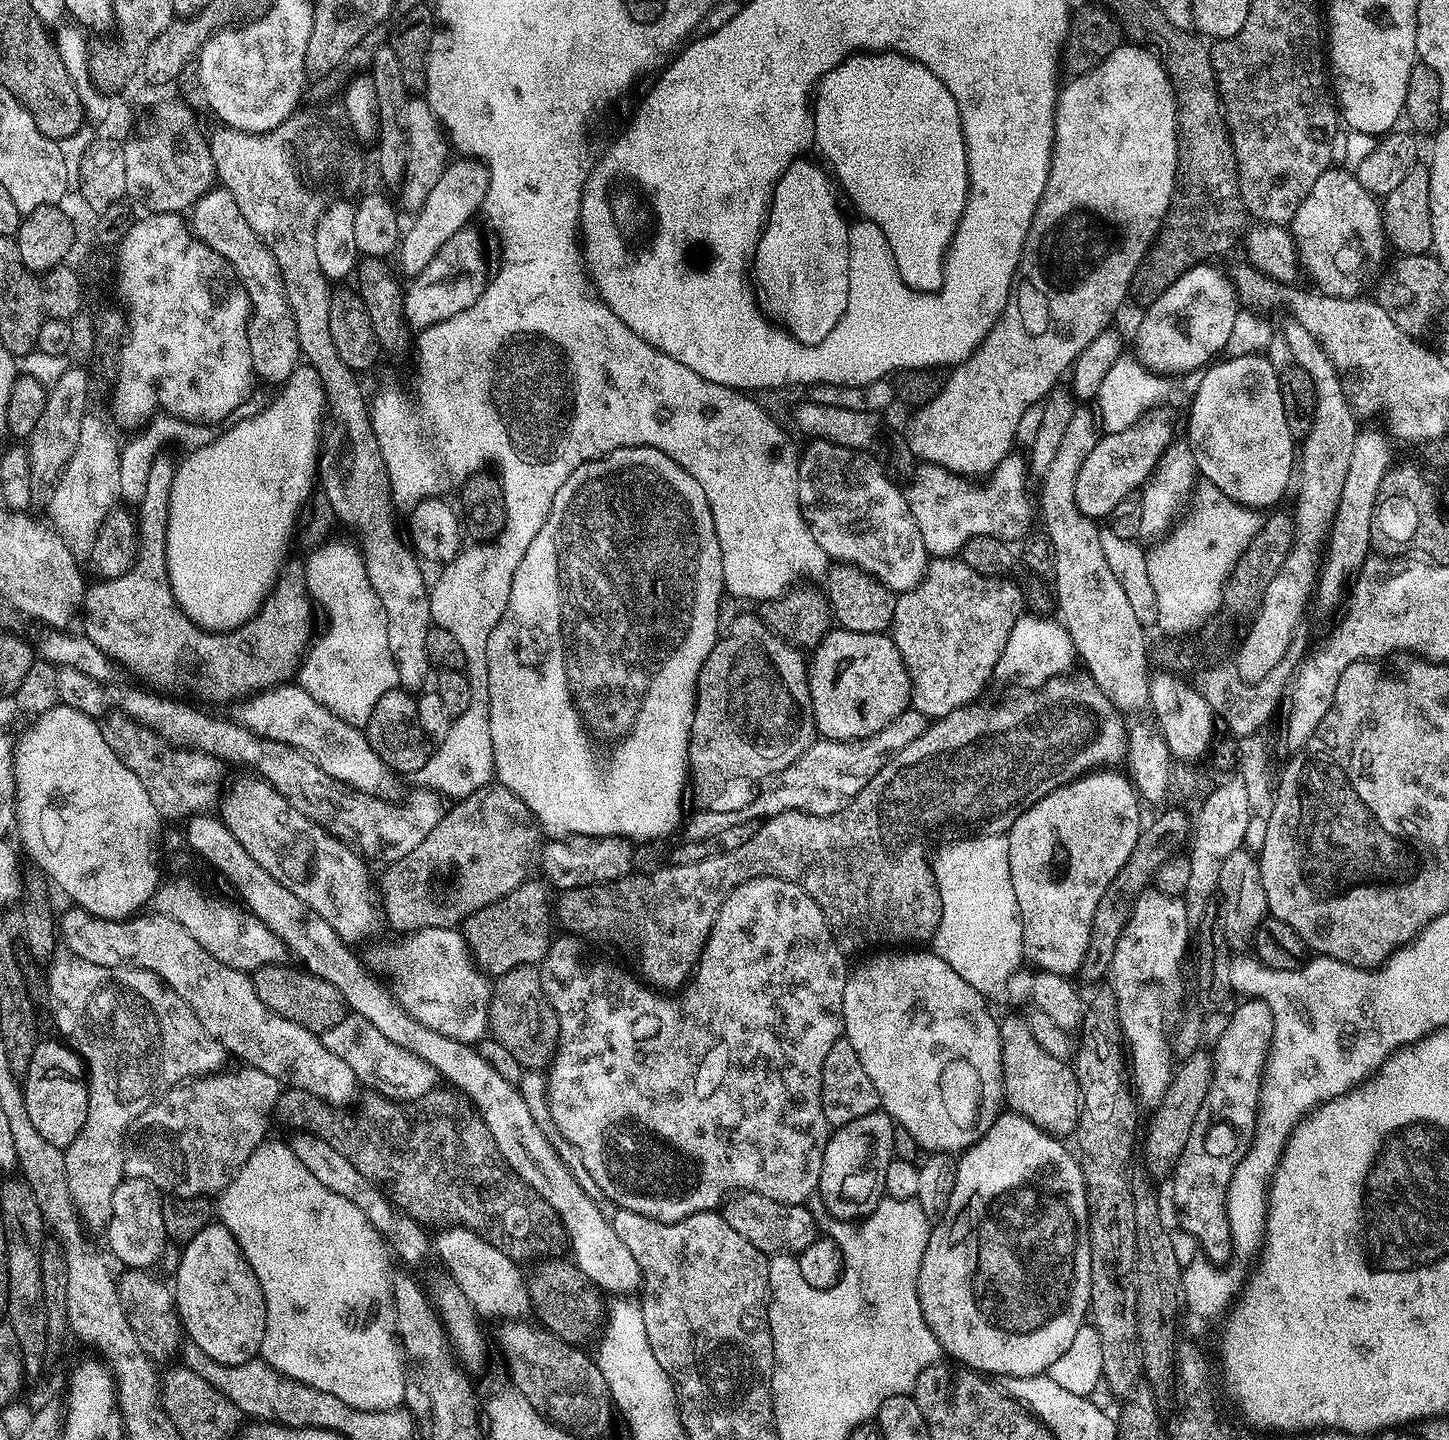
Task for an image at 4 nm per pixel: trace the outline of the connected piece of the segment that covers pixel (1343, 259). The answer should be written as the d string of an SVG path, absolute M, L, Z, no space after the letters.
M1330 166L1314 182L1314 190L1306 194L1306 202L1298 206L1298 214L1294 214L1290 225L1290 231L1296 249L1300 251L1300 262L1303 269L1312 275L1313 280L1320 288L1319 291L1326 296L1333 296L1339 300L1355 300L1361 295L1364 284L1372 280L1372 275L1380 268L1384 260L1384 213L1382 204L1375 196L1371 196L1358 182L1358 178L1349 169L1343 166Z

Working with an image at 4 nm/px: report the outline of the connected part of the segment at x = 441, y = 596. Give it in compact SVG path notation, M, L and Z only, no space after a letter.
M478 542L461 547L460 553L450 564L439 569L436 585L428 593L430 610L434 613L435 627L447 630L462 646L466 654L463 673L470 682L470 706L466 714L455 717L450 734L439 741L438 751L422 770L414 774L419 787L433 792L440 798L449 796L449 801L465 800L474 790L493 783L494 742L490 742L490 674L486 662L486 642L494 626L508 611L510 586L514 582L514 570L518 570L516 554L498 562L498 554L484 554L478 550Z

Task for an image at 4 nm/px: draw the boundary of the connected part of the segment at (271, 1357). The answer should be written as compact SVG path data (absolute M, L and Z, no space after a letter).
M273 1138L265 1139L263 1144L257 1146L254 1150L254 1154L250 1154L247 1164L242 1166L242 1170L235 1178L225 1186L223 1192L218 1196L218 1220L223 1224L224 1228L230 1232L233 1238L235 1238L240 1252L246 1258L246 1262L250 1266L250 1270L254 1274L254 1278L258 1278L258 1286L262 1286L262 1294L264 1295L264 1301L266 1302L266 1334L262 1338L262 1346L260 1347L260 1356L264 1363L271 1366L281 1376L285 1376L288 1380L296 1380L299 1384L308 1384L309 1387L319 1392L325 1392L326 1394L334 1394L334 1398L342 1398L342 1402L346 1402L346 1406L351 1408L357 1408L358 1410L372 1410L374 1412L389 1412L391 1409L399 1405L402 1400L402 1349L400 1346L400 1338L396 1334L396 1315L394 1314L394 1298L392 1297L392 1277L389 1269L384 1269L384 1252L386 1253L386 1243L382 1236L380 1236L378 1230L369 1227L367 1215L358 1210L354 1206L353 1202L347 1201L346 1198L342 1198L339 1194L334 1194L333 1191L320 1187L318 1181L313 1180L310 1172L302 1166L302 1162L295 1157L294 1150L287 1143L280 1140L272 1140Z

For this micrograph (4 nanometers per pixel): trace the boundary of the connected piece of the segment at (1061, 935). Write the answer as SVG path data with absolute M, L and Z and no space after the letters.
M1089 770L1078 779L1070 781L1069 784L1063 784L1058 790L1046 794L1046 798L1034 802L1034 806L1030 806L1030 810L1023 812L1018 822L1014 822L1014 826L1006 834L1010 846L1010 882L1014 882L1014 894L1018 898L1018 910L1022 918L1024 954L1029 961L1032 959L1036 963L1035 967L1041 971L1072 978L1075 977L1075 972L1077 975L1083 969L1086 946L1090 946L1090 926L1094 922L1094 910L1098 910L1098 901L1102 898L1102 894L1106 894L1110 882L1114 882L1114 878L1118 878L1118 874L1126 866L1140 837L1142 831L1142 823L1140 824L1141 797L1137 793L1135 783L1127 775L1124 777L1122 773L1116 771L1120 770Z

